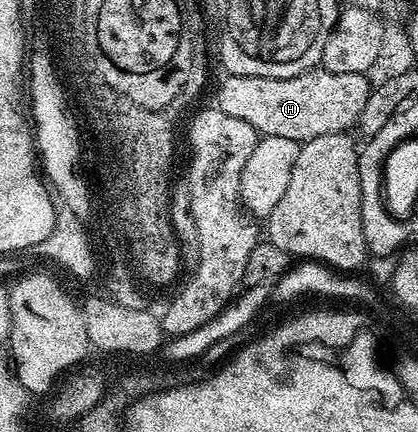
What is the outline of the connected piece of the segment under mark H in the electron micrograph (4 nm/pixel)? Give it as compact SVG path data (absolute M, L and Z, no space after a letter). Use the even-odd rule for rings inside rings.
M324 68L304 70L290 78L268 78L267 76L235 76L225 74L217 86L216 109L227 112L227 116L236 116L251 124L261 136L283 136L286 140L310 142L315 136L343 134L356 127L363 108L367 105L367 96L371 89L368 77L359 72L331 72Z

